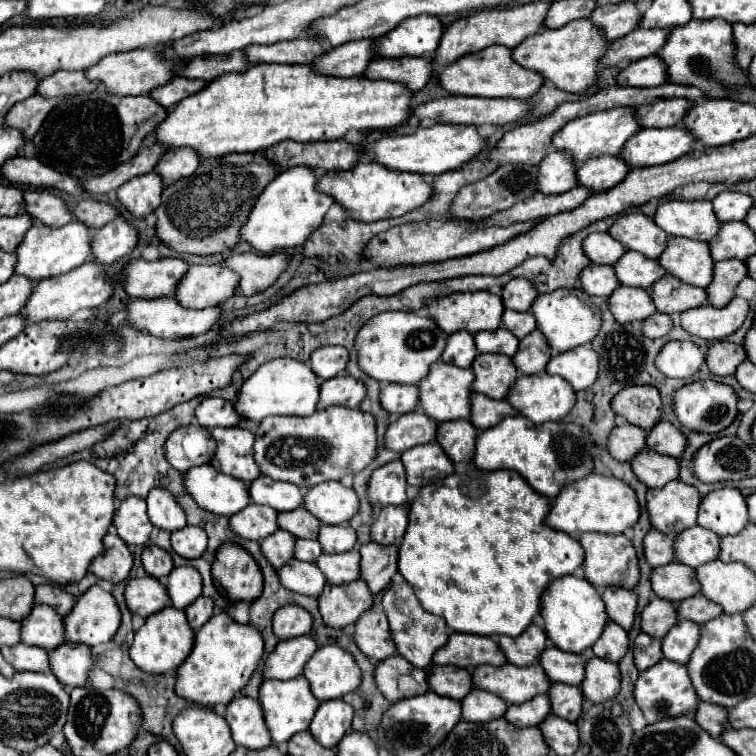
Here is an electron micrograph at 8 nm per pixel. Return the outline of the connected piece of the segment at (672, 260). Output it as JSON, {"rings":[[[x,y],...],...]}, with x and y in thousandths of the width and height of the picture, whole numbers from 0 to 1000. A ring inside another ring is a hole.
{"rings":[[[886,312],[884,328],[870,344],[886,362],[915,378],[934,381],[944,368],[944,344],[937,320]]]}

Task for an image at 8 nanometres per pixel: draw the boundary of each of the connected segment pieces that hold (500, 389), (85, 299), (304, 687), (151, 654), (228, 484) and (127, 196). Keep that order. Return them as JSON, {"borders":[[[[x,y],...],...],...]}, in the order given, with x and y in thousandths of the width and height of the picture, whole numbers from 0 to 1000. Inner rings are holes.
{"borders":[[[[632,468],[624,489],[630,495],[627,519],[643,521],[656,529],[669,526],[685,500],[685,489],[677,474],[669,468]]],[[[111,347],[108,352],[82,362],[77,368],[61,368],[56,373],[45,373],[42,389],[32,402],[29,413],[40,426],[56,423],[90,423],[93,415],[108,407],[127,407],[138,402],[148,392],[148,376],[138,370],[138,352],[124,352],[124,347]]],[[[394,894],[389,899],[349,899],[344,910],[344,929],[349,937],[349,950],[352,950],[357,974],[365,987],[373,981],[381,981],[389,971],[407,966],[423,934],[423,926],[410,915],[410,902],[402,894]]],[[[222,802],[198,817],[193,817],[193,825],[177,839],[177,849],[172,854],[172,870],[177,878],[198,892],[220,892],[233,886],[254,862],[257,854],[257,841],[259,836],[246,820],[243,807],[235,807],[230,802]]],[[[278,614],[249,622],[243,638],[262,669],[283,680],[307,683],[331,667],[328,643],[315,632],[288,624]]],[[[196,228],[190,233],[175,235],[172,241],[161,243],[156,249],[153,259],[156,259],[156,267],[177,288],[190,288],[209,275],[214,251],[217,251],[217,246],[214,246],[214,241],[209,241],[209,230]]]]}

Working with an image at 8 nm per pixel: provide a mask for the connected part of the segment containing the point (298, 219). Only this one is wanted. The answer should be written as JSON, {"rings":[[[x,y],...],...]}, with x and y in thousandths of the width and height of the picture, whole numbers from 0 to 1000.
{"rings":[[[392,220],[370,228],[341,259],[336,267],[328,291],[317,302],[317,317],[328,320],[344,336],[362,336],[381,328],[394,328],[405,320],[405,315],[426,296],[429,283],[442,270],[442,265],[418,251],[421,235],[415,225]]]}

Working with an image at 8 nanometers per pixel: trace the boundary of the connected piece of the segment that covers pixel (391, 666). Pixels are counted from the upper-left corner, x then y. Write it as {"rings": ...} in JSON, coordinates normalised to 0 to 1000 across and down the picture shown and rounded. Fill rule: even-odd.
{"rings":[[[521,865],[497,881],[497,902],[516,929],[566,915],[566,884],[548,884],[537,870]]]}

